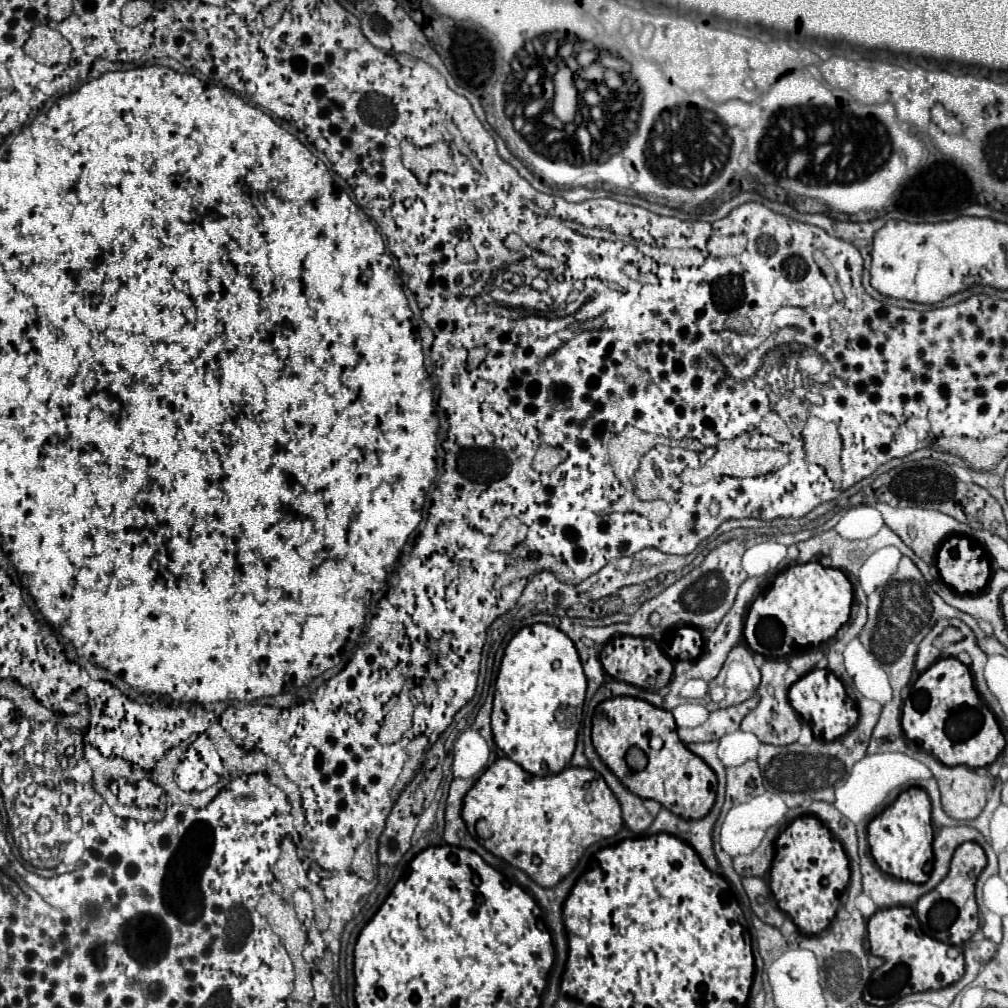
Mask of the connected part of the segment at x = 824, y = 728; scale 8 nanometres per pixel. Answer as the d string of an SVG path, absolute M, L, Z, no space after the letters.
M815 668L809 674L801 676L789 688L789 700L791 700L791 706L801 714L801 718L811 726L813 736L817 740L835 740L835 738L843 736L845 732L849 732L855 726L855 722L859 718L857 706L847 696L843 682L827 668L825 670Z

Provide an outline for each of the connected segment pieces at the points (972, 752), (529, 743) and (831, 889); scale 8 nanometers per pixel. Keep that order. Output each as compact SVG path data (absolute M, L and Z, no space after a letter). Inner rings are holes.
M941 658L917 678L903 704L901 724L909 740L919 742L925 752L931 752L947 766L989 766L1005 748L1003 732L991 708L977 694L969 668L957 658Z
M549 624L519 630L509 642L497 676L491 728L497 748L535 776L567 768L581 724L587 680L571 638Z
M815 816L793 820L775 842L777 854L771 866L771 890L777 906L793 918L803 934L819 934L829 928L837 914L841 894L849 882L849 860L841 842ZM815 912L815 924L813 924Z

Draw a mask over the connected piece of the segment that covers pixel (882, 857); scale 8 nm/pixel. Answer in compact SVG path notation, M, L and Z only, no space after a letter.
M909 788L901 792L899 798L885 812L881 812L869 824L867 830L871 856L885 874L917 884L929 880L933 866L933 848L931 848L933 826L931 826L931 802L923 788Z

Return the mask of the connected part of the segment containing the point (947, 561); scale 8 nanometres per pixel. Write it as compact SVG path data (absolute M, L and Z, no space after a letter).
M951 536L943 542L939 554L937 554L937 568L941 578L947 586L961 594L975 594L987 586L987 580L991 576L991 560L987 552L983 552L981 544L975 544L967 536Z

